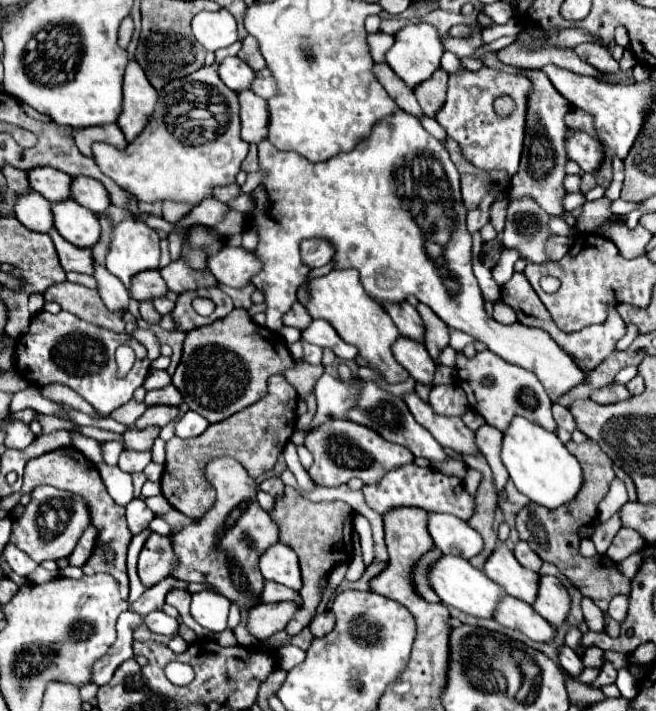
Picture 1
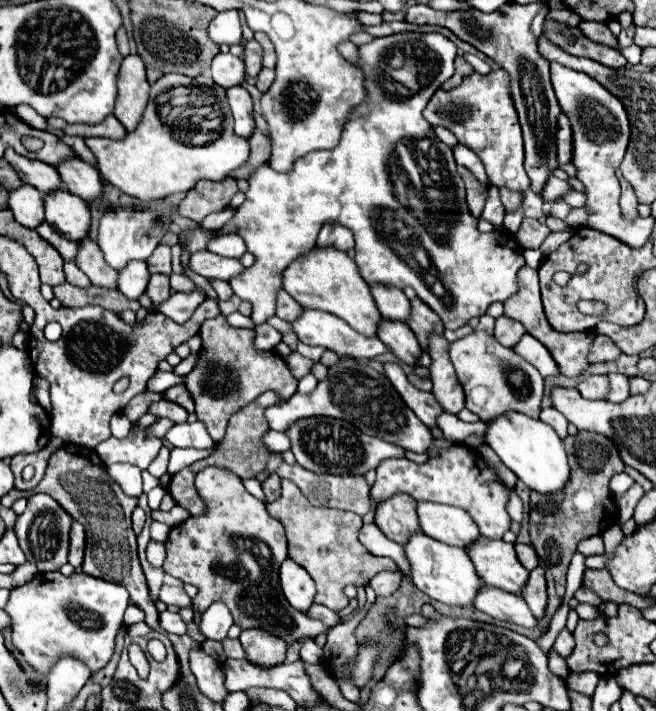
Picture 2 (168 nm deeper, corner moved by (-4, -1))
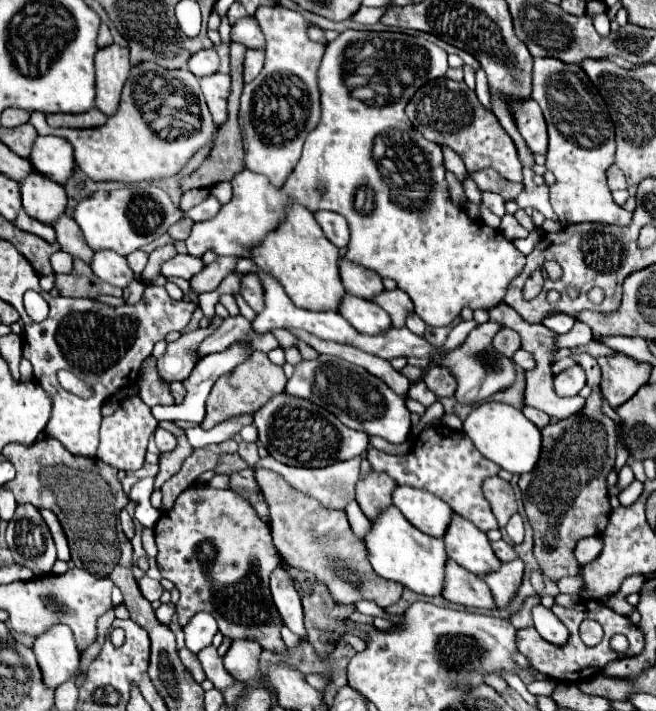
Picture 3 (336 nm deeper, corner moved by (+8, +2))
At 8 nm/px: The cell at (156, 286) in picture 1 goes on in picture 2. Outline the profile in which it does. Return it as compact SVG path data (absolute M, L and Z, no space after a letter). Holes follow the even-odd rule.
M128 262L128 266L118 272L118 290L128 298L138 300L138 296L146 290L148 280L150 272L146 262Z

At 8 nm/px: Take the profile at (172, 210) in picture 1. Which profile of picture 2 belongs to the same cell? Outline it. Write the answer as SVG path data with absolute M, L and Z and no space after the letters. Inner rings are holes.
M224 178L222 182L200 180L178 206L178 214L200 222L210 212L224 210L224 206L228 206L230 198L236 192L238 192L238 186L234 178Z

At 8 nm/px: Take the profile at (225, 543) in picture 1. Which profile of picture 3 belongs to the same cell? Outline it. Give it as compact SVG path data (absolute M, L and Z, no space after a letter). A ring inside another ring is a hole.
M194 481L188 489L178 495L174 507L158 519L154 525L156 533L156 563L164 579L170 579L178 591L180 601L176 605L180 627L188 623L188 619L196 611L208 611L218 621L220 633L230 639L254 639L264 649L270 649L278 655L284 655L286 645L282 641L280 629L282 629L282 617L276 611L276 605L270 595L268 577L270 573L280 565L280 553L276 551L270 535L268 523L264 523L254 507L236 491L232 489L216 489L208 483Z

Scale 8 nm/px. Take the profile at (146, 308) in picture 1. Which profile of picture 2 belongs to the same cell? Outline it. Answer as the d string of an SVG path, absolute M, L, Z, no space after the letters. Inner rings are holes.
M152 274L146 292L148 292L148 296L152 298L154 304L164 302L164 300L170 296L170 282L168 282L168 276L166 276L166 274Z

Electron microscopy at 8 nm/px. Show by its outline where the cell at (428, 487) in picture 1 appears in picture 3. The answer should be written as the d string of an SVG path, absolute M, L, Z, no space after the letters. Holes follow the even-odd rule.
M438 425L438 427L424 431L408 455L388 455L388 453L382 453L372 447L368 451L366 459L370 461L374 471L386 473L398 485L424 489L424 491L440 497L442 501L446 501L452 507L454 513L472 521L480 531L498 529L498 521L492 513L492 507L482 493L482 483L484 483L484 479L496 475L500 471L500 467L496 467L496 463L484 459L476 451L476 447L468 439L468 435L464 435L462 431L452 431L444 425Z

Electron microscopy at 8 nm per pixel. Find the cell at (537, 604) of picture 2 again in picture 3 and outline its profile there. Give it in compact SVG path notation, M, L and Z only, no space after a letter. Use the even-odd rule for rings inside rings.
M516 559L512 563L504 563L498 571L492 571L484 575L484 581L488 583L496 603L500 609L506 609L510 601L516 597L524 575L524 561Z

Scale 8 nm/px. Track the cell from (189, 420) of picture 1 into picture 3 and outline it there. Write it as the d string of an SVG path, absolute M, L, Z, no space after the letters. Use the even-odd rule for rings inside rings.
M160 427L156 429L154 439L156 439L156 445L158 445L158 449L160 449L160 451L174 451L174 449L176 449L176 445L178 445L178 439L176 439L170 431L160 429Z

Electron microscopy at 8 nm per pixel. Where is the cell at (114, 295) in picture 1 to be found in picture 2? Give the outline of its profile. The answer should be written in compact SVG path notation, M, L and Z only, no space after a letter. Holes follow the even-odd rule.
M90 236L80 240L78 254L76 254L76 264L90 278L92 284L102 286L102 288L116 288L118 272L112 270L112 266L108 266L104 262L98 244Z

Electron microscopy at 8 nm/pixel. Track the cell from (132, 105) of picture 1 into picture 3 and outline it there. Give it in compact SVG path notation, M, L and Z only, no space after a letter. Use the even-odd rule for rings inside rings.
M110 45L96 53L96 107L104 115L112 117L120 107L120 95L130 71L132 65L126 47Z

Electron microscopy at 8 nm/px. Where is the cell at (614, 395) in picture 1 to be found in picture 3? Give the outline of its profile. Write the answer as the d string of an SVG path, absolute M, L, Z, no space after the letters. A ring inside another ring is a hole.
M574 365L572 369L566 369L554 377L554 389L560 397L574 397L582 391L584 385L586 385L586 375L580 365Z

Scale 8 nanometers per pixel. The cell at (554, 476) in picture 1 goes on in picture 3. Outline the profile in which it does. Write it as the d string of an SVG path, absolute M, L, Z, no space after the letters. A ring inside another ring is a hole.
M486 401L474 407L472 413L464 421L464 433L474 441L476 449L486 459L498 463L502 469L514 475L530 473L540 459L540 451L542 451L540 429L532 421L528 421L520 409L514 409L506 403Z

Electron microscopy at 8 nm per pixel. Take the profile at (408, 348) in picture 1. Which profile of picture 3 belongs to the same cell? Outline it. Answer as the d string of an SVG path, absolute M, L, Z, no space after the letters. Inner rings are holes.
M352 295L344 297L340 315L364 335L382 335L388 331L388 327L392 327L390 315L382 307L378 307L374 301L356 299Z

